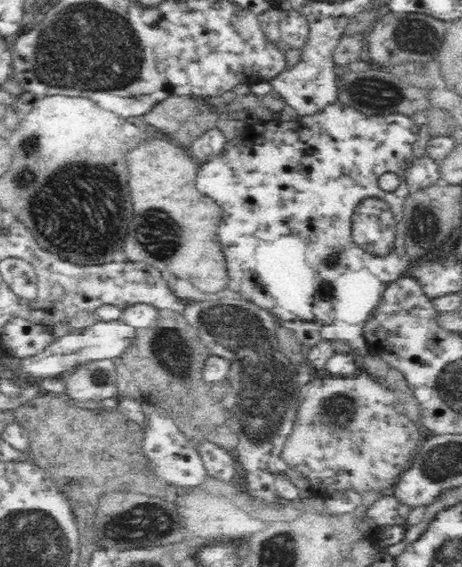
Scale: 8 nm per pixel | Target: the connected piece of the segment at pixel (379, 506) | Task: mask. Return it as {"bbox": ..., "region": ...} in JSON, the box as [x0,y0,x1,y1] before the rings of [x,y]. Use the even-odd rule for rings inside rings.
{"bbox":[367,496,416,531],"region":[[[392,496],[379,497],[376,503],[367,510],[367,518],[371,519],[377,528],[390,530],[399,527],[407,531],[407,522],[410,511],[416,509],[400,502],[400,499]]]}

